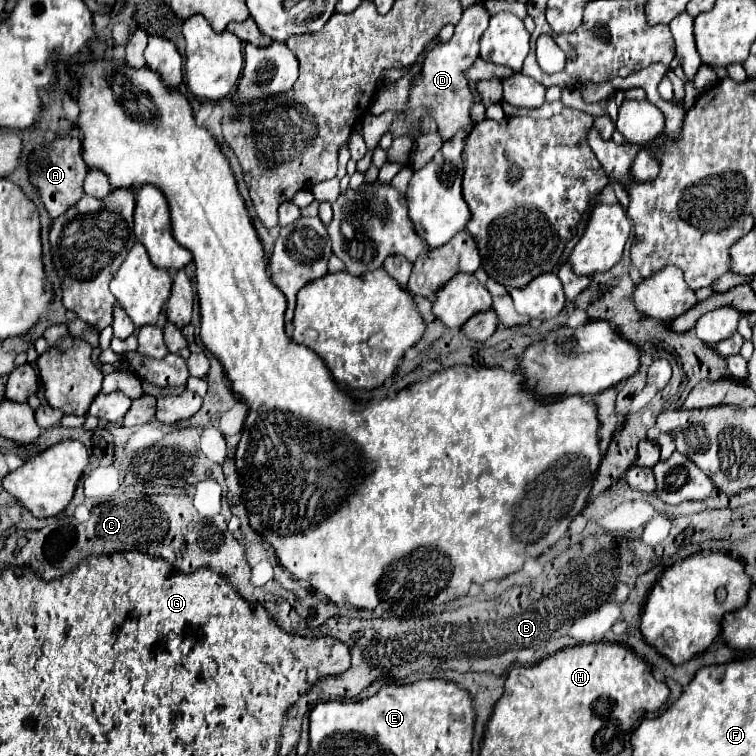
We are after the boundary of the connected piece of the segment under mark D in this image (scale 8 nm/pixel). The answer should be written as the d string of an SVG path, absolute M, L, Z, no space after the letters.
M484 1L472 3L470 7L464 9L464 15L460 19L460 23L456 25L454 37L448 43L440 43L438 47L434 47L422 67L422 77L418 77L412 87L410 87L410 101L408 101L408 111L404 111L404 123L410 129L418 129L420 127L420 119L422 113L428 109L430 115L436 119L438 123L438 131L442 133L444 141L452 139L452 135L462 129L462 127L470 127L472 119L470 119L470 107L474 103L468 81L464 77L466 69L476 61L478 57L478 49L480 49L480 35L486 31L488 27L488 19L490 13L484 7Z

